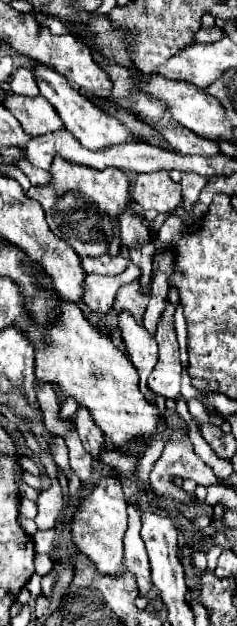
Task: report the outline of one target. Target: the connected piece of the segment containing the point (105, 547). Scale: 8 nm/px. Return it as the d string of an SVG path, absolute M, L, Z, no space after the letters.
M113 476L101 478L79 502L77 512L71 520L71 540L75 548L85 554L101 574L125 572L121 562L123 554L123 536L127 526L127 500L121 490L121 482Z

